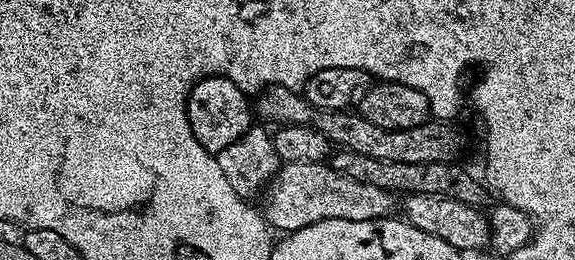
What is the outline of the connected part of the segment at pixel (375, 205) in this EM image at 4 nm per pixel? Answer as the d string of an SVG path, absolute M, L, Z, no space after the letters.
M282 163L278 174L269 184L270 196L266 199L264 208L265 220L278 233L299 231L308 225L316 225L316 221L339 219L340 221L368 221L369 219L384 219L391 214L395 196L384 189L376 189L376 185L364 185L364 181L352 181L352 177L344 177L344 173L336 173L336 169L320 163Z

